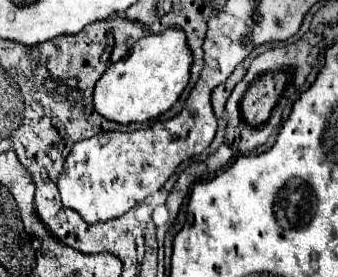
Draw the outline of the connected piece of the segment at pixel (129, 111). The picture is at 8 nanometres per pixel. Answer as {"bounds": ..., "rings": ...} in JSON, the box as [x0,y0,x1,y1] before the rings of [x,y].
{"bounds":[93,29,191,123],"rings":[[[167,29],[161,35],[139,39],[121,61],[109,65],[93,89],[93,107],[99,115],[115,123],[143,123],[159,117],[175,105],[187,87],[191,53],[181,29]]]}

